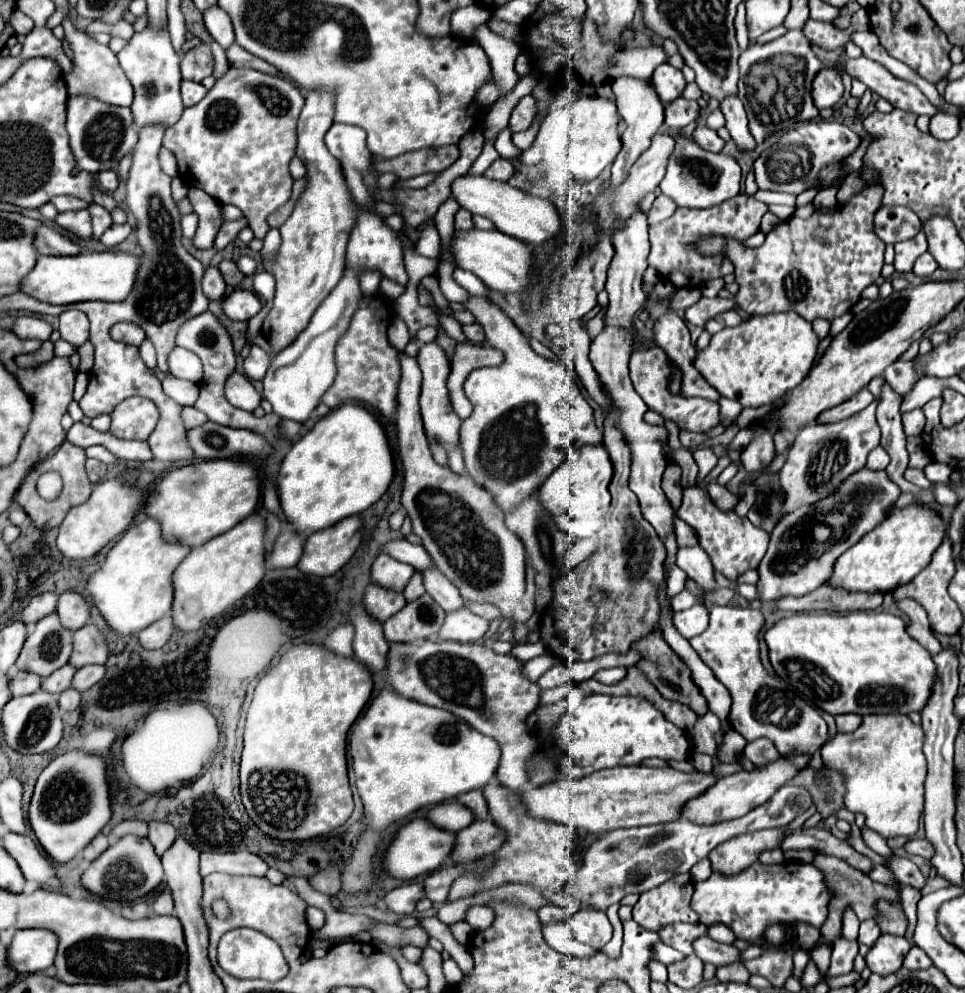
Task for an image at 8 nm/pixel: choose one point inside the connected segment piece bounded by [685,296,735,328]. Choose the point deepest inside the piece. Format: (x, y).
(704, 309)

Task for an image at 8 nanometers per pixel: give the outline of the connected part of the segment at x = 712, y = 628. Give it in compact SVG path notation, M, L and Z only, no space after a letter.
M715 606L709 608L709 628L691 638L691 646L713 668L715 676L729 690L733 704L729 722L747 742L757 738L769 738L781 754L791 750L815 752L829 738L829 728L817 708L809 706L803 698L785 690L777 680L773 680L759 660L759 640L757 634L763 626L763 614L759 610L743 610L740 607Z

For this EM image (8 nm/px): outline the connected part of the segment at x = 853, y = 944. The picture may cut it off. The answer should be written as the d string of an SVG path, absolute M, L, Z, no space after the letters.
M837 938L833 942L833 954L831 954L831 966L827 970L827 976L839 976L849 974L853 970L853 960L857 956L857 940Z

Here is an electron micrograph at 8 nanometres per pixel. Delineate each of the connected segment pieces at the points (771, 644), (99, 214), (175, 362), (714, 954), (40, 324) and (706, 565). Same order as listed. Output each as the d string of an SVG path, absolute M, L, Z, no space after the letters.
M851 612L845 616L833 614L793 614L781 618L765 632L769 662L779 678L805 694L817 708L837 714L911 714L919 712L931 694L931 684L937 676L931 654L905 632L905 622L899 616L885 612Z
M89 204L89 206L87 206L87 210L89 210L91 220L93 220L93 238L95 238L95 240L99 240L99 238L101 238L101 234L103 234L103 232L113 224L111 214L109 214L105 208L97 206L97 204Z
M173 348L167 356L167 366L175 378L189 380L189 382L201 382L203 378L201 360L185 348Z
M709 936L697 938L697 940L693 942L693 948L695 948L695 954L697 954L703 962L709 962L709 964L713 964L713 966L727 966L727 964L737 964L737 962L741 962L741 952L739 952L735 946L719 944L719 942L715 942L713 938L709 938Z
M21 316L13 322L11 326L11 332L17 334L19 338L27 340L27 338L37 338L41 342L45 342L49 336L51 336L51 326L41 320L41 318L35 318L35 316Z
M699 546L681 548L677 552L677 566L689 578L693 578L705 593L717 590L715 576L713 576L713 564L707 558L707 552L703 548L699 548Z

